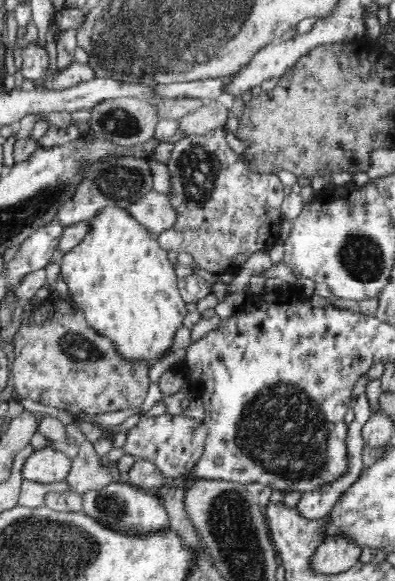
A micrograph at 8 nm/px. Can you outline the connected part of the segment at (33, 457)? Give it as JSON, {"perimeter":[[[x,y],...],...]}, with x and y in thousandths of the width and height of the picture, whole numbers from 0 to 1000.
{"perimeter":[[[132,771],[86,775],[61,795],[56,821],[104,833],[165,826],[182,800],[182,790],[165,780]]]}

